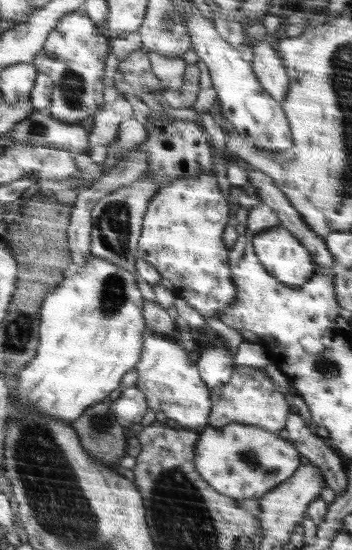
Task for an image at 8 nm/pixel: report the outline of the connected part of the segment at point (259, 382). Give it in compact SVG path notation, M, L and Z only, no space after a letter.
M236 366L231 378L225 384L211 390L211 393L213 412L210 416L210 425L213 429L221 429L232 423L242 423L278 434L286 428L289 416L298 413L289 392L281 391L277 383L273 383L271 377L258 367Z

